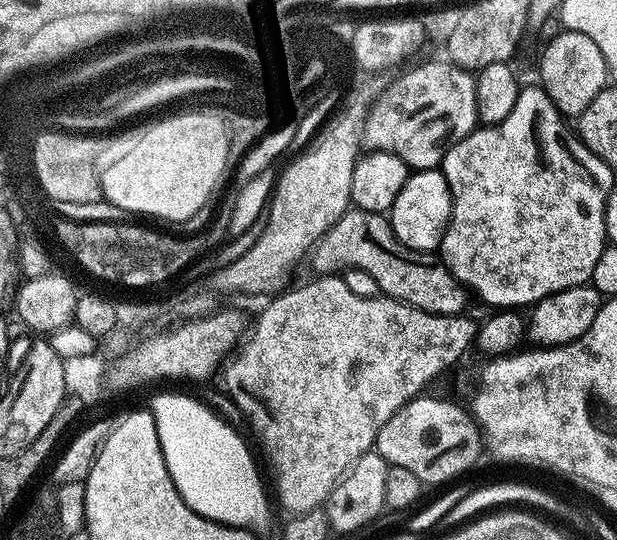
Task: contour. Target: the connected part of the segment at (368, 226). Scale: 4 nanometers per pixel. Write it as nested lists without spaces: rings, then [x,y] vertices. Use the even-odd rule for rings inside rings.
[[[349,208],[316,243],[310,255],[310,263],[312,262],[315,273],[320,276],[332,276],[341,268],[358,266],[374,276],[374,284],[381,295],[397,298],[400,302],[406,302],[409,306],[416,306],[431,314],[447,314],[450,308],[460,308],[464,298],[456,294],[460,290],[459,284],[461,285],[457,275],[443,264],[431,266],[428,262],[403,258],[380,243],[391,243],[393,238],[389,219],[385,215]]]

